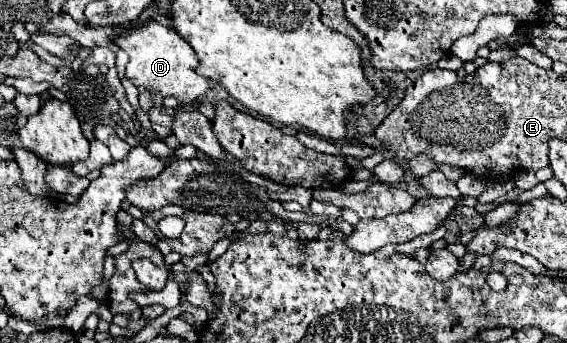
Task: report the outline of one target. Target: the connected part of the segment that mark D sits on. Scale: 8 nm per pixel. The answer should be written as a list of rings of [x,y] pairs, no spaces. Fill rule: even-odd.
[[[148,22],[136,30],[132,30],[126,36],[120,36],[118,46],[128,54],[128,64],[126,64],[126,78],[134,86],[142,86],[146,90],[160,90],[162,96],[172,96],[176,98],[182,106],[190,104],[198,98],[202,98],[212,86],[210,80],[200,76],[196,72],[198,58],[192,46],[180,38],[180,34],[164,24],[158,22]]]

